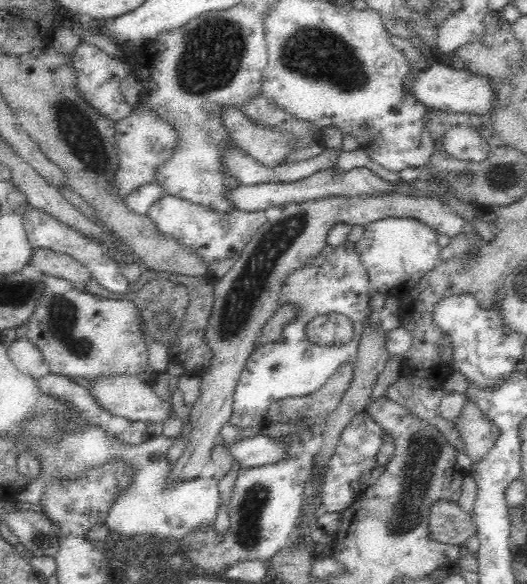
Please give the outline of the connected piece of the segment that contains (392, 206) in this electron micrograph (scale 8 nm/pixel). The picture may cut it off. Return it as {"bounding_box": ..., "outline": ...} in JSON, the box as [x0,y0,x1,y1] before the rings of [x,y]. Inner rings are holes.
{"bounding_box":[168,195,477,482],"outline":[[[367,195],[364,197],[327,197],[324,199],[317,199],[314,201],[307,201],[301,204],[290,204],[289,206],[284,207],[283,211],[275,211],[272,216],[269,216],[269,220],[265,222],[265,224],[259,228],[259,230],[252,236],[252,239],[247,243],[247,246],[242,250],[240,257],[235,260],[234,264],[227,270],[226,273],[223,274],[223,278],[217,279],[217,284],[214,285],[214,304],[212,305],[212,312],[208,319],[208,324],[206,327],[206,330],[204,331],[204,342],[207,344],[207,347],[209,348],[211,356],[210,366],[209,370],[203,374],[203,376],[200,377],[200,390],[199,390],[199,396],[197,400],[195,400],[194,404],[191,406],[191,410],[189,412],[189,424],[187,427],[188,433],[187,436],[189,436],[189,444],[187,444],[187,448],[185,448],[185,452],[183,452],[183,456],[179,457],[174,462],[174,467],[172,468],[172,471],[169,473],[168,476],[168,482],[173,482],[173,480],[191,480],[191,478],[197,478],[201,474],[201,470],[203,470],[203,466],[209,462],[211,457],[212,449],[214,448],[215,444],[219,441],[220,437],[220,430],[229,423],[229,418],[232,414],[233,410],[233,396],[236,388],[236,383],[239,381],[239,378],[241,378],[242,372],[245,370],[245,366],[247,366],[247,363],[250,360],[250,356],[254,354],[255,349],[259,347],[259,340],[263,338],[263,328],[267,326],[267,322],[271,320],[271,316],[275,314],[275,311],[279,310],[281,306],[281,295],[280,292],[282,291],[282,288],[284,287],[284,284],[286,283],[286,278],[291,274],[294,273],[297,269],[302,269],[303,267],[306,267],[307,265],[310,265],[315,257],[318,257],[320,255],[320,252],[325,248],[326,246],[326,238],[328,230],[333,226],[334,224],[337,224],[339,222],[343,222],[345,224],[349,224],[351,226],[357,225],[357,226],[365,226],[369,225],[370,223],[373,223],[379,219],[382,218],[389,218],[389,217],[395,217],[395,218],[414,218],[415,220],[419,220],[421,222],[424,222],[427,224],[427,226],[430,226],[433,230],[437,231],[439,234],[446,234],[449,236],[449,238],[454,236],[459,236],[461,233],[463,235],[470,235],[471,233],[477,233],[474,226],[469,222],[469,220],[465,219],[465,217],[462,217],[455,211],[449,208],[449,205],[447,203],[444,203],[443,201],[435,198],[435,197],[409,197],[405,195]]]}

